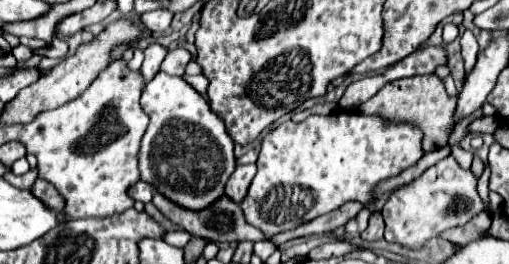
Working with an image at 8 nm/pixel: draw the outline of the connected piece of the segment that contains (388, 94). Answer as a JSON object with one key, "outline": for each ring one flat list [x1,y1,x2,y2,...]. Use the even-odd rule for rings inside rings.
{"outline":[[411,76,401,78,385,84,375,96,359,106,359,114,365,116,381,116,389,122,409,122,423,132,423,152,433,152,441,146,447,146,451,130,455,126,455,110,457,110,457,96,447,96,443,82,435,76]]}

